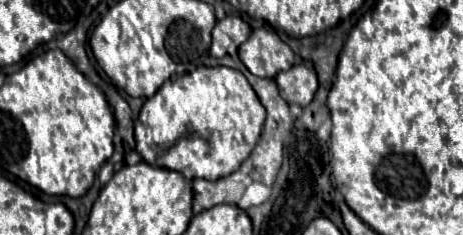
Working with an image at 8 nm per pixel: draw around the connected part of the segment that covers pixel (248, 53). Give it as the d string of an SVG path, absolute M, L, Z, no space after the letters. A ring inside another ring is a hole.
M269 28L253 30L247 42L239 46L239 58L247 70L261 78L275 78L293 66L293 50Z

